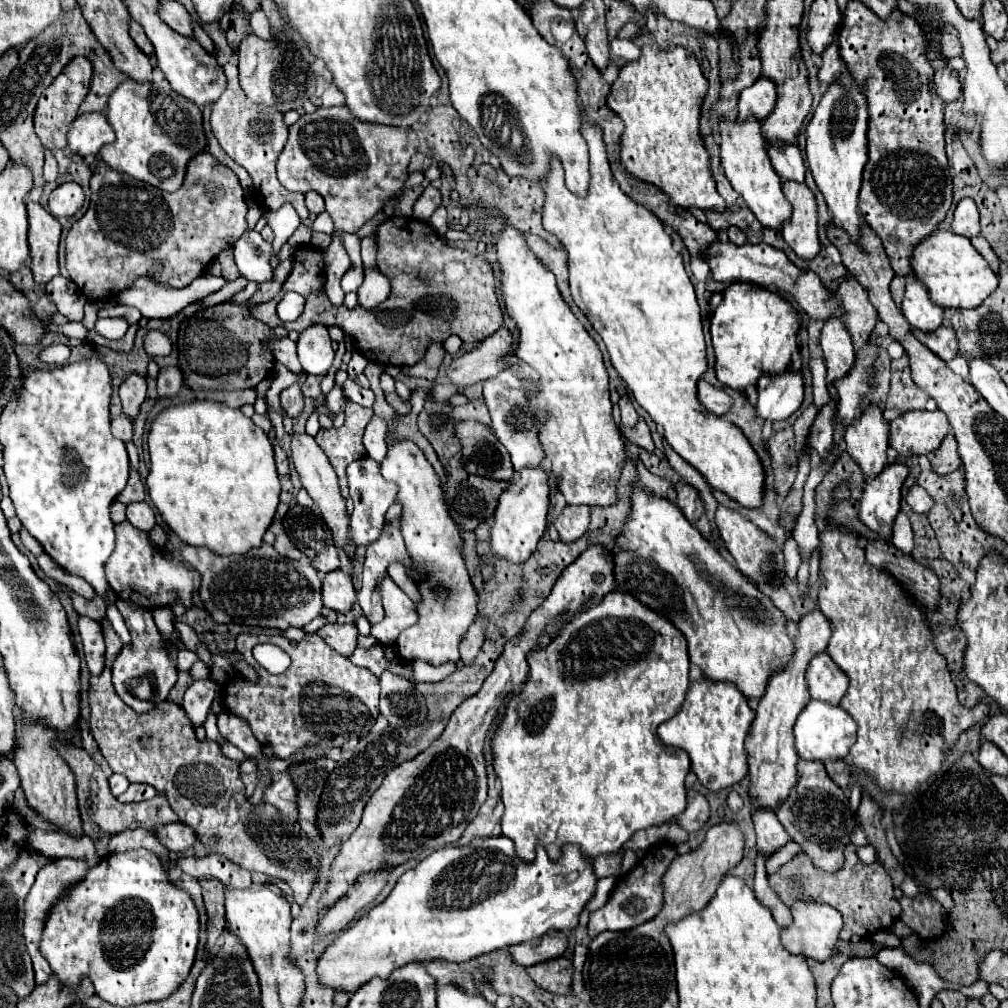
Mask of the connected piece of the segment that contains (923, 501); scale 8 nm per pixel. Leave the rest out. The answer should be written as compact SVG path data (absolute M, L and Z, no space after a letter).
M914 485L910 491L908 491L908 497L906 497L908 505L912 507L912 511L916 513L928 513L932 507L934 507L934 499L926 493L926 489L922 489L920 485Z

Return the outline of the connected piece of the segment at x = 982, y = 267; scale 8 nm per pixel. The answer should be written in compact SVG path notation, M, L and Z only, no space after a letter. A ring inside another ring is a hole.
M936 229L934 235L926 237L912 257L912 269L916 277L928 287L934 303L948 309L974 309L998 287L996 273L988 267L986 259L972 247L970 239L950 231Z

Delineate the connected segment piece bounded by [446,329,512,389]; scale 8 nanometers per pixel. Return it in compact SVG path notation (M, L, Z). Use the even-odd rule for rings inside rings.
M498 329L496 333L488 335L478 347L464 353L456 359L454 365L446 369L446 375L452 383L460 385L462 389L474 385L478 381L486 381L498 371L506 369L506 357L512 351L512 335L508 329Z

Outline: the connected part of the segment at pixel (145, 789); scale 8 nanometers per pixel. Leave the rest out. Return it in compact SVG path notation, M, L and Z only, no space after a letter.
M130 785L120 797L120 803L134 803L134 801L146 801L156 795L156 789L152 785Z

